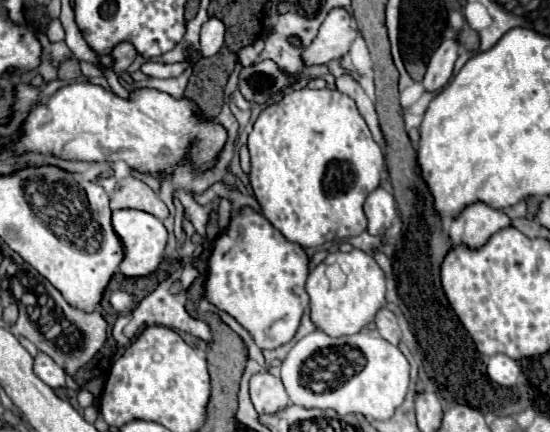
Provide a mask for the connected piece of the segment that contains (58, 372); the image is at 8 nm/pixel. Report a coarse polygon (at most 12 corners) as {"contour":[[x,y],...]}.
{"contour":[[50,356],[34,358],[34,372],[50,388],[64,388],[66,374]]}

